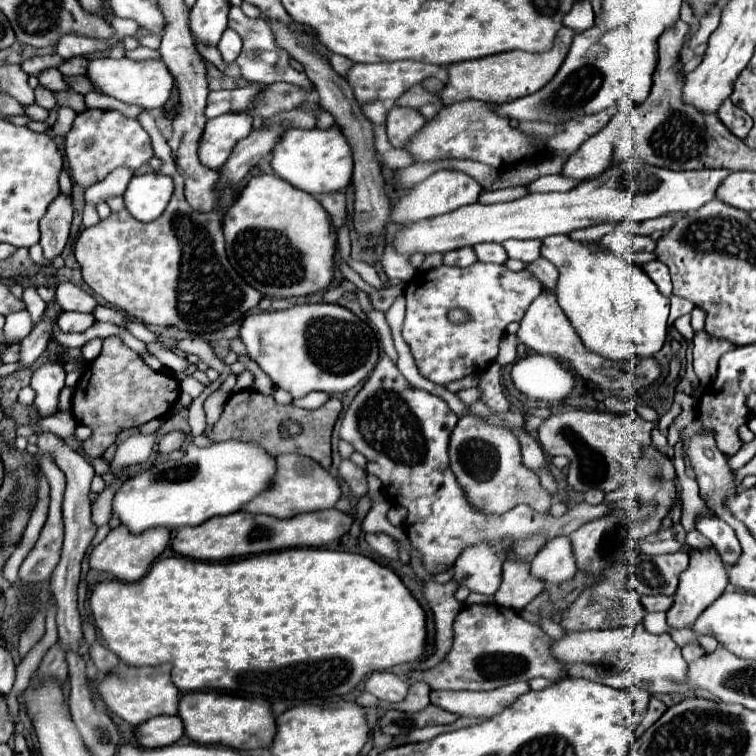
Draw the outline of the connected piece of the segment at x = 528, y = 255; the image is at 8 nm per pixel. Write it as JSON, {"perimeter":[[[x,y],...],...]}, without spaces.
{"perimeter":[[[509,240],[509,242],[503,242],[501,246],[509,254],[509,258],[517,258],[517,260],[523,260],[527,264],[541,256],[539,254],[541,240]]]}

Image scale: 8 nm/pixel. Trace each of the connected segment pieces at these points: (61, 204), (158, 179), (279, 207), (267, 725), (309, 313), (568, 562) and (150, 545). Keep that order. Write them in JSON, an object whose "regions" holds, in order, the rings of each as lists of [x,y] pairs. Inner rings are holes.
{"regions":[[[[59,194],[49,206],[45,218],[41,220],[41,246],[47,260],[59,256],[69,238],[69,226],[73,220],[71,198]]],[[[161,172],[133,176],[125,192],[125,206],[139,222],[153,222],[173,196],[173,178]]],[[[259,174],[249,180],[235,204],[227,210],[223,230],[227,240],[229,262],[249,286],[253,286],[267,298],[315,294],[319,290],[325,290],[333,280],[337,232],[331,222],[331,216],[311,194],[305,194],[295,186],[289,186],[289,182],[277,178],[275,174]]],[[[187,692],[179,700],[185,734],[199,744],[221,744],[235,750],[269,748],[277,728],[271,702],[265,698],[239,698],[223,692]]],[[[327,302],[297,304],[285,310],[247,314],[243,318],[239,338],[243,340],[249,358],[259,364],[259,368],[273,380],[277,388],[287,390],[293,398],[301,398],[313,390],[321,390],[327,394],[347,392],[359,382],[363,382],[379,360],[379,342],[371,326],[359,320],[351,310]]],[[[567,536],[549,538],[545,546],[531,560],[531,574],[545,580],[547,584],[561,584],[571,580],[577,572],[577,564],[571,550],[571,540]]],[[[119,524],[107,534],[107,538],[99,546],[91,550],[89,564],[95,570],[103,570],[103,572],[107,570],[109,574],[113,574],[123,582],[135,582],[143,578],[151,562],[165,550],[165,546],[169,544],[169,538],[171,538],[171,530],[161,530],[161,526],[157,530],[145,530],[145,534],[129,534],[129,530],[125,530],[125,526]]]]}

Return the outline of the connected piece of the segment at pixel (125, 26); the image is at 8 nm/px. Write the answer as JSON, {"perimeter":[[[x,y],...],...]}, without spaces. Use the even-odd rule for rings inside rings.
{"perimeter":[[[113,18],[113,20],[111,20],[111,26],[115,28],[115,32],[117,32],[119,38],[133,36],[133,34],[137,34],[137,30],[139,30],[139,24],[137,24],[137,22],[125,20],[125,18]]]}

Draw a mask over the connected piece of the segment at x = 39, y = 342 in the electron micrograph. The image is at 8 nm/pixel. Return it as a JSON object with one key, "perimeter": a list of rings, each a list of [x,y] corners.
{"perimeter":[[[51,302],[43,314],[43,320],[33,328],[33,332],[21,340],[21,352],[19,352],[19,364],[21,368],[29,368],[39,356],[41,352],[47,348],[51,332],[53,332],[53,318],[57,318],[61,314],[61,308],[57,308],[55,302]]]}

